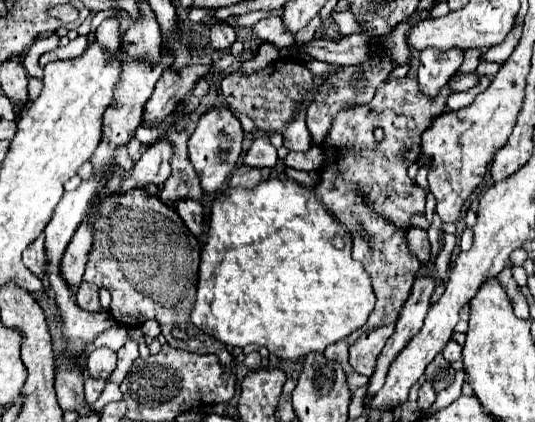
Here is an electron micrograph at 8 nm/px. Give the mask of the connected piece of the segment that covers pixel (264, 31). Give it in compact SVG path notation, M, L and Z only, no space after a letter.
M262 18L252 26L252 32L256 38L268 40L268 42L276 44L278 48L288 48L294 44L294 36L290 32L286 32L280 18Z

